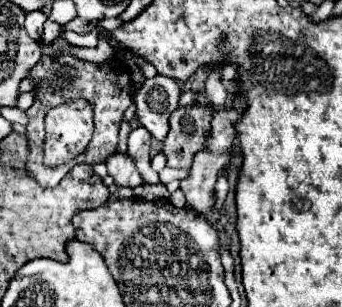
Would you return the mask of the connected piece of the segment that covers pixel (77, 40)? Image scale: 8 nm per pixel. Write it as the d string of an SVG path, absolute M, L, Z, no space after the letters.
M92 29L92 33L86 35L78 35L74 31L64 31L66 41L70 41L72 45L80 45L80 47L96 47L98 43L98 29Z

